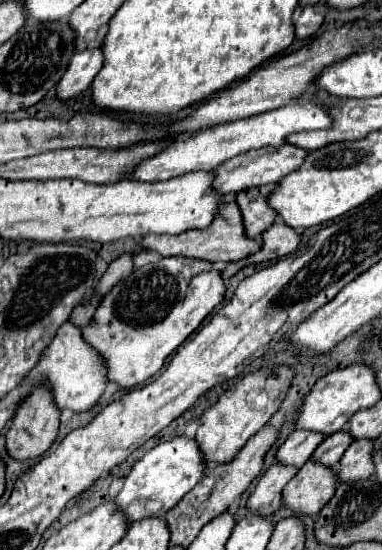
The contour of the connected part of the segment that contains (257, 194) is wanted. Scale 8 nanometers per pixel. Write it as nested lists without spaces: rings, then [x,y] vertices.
[[[261,185],[237,193],[237,205],[243,213],[245,233],[253,239],[259,239],[261,233],[277,219],[277,213],[273,213],[267,203],[269,193],[273,193],[273,189],[277,189],[277,185]]]

